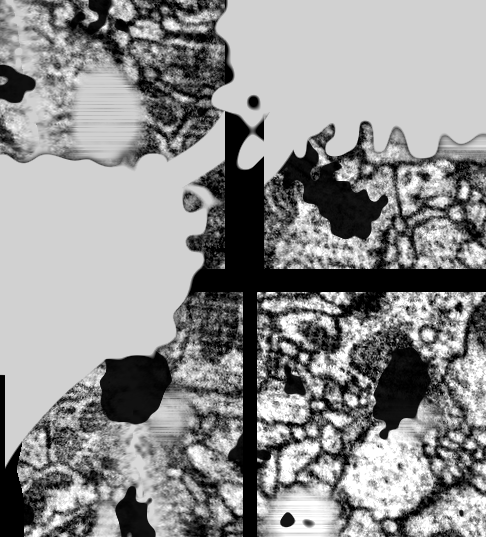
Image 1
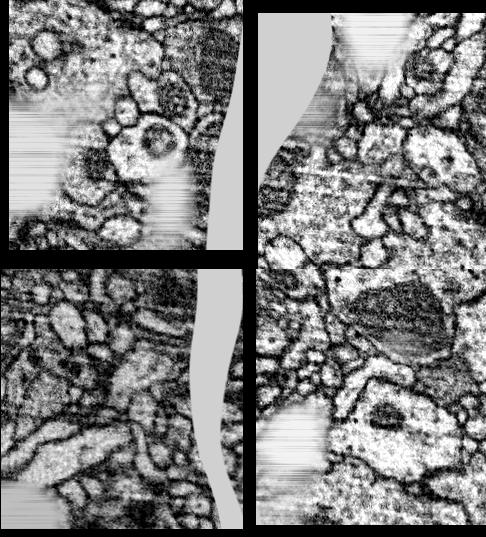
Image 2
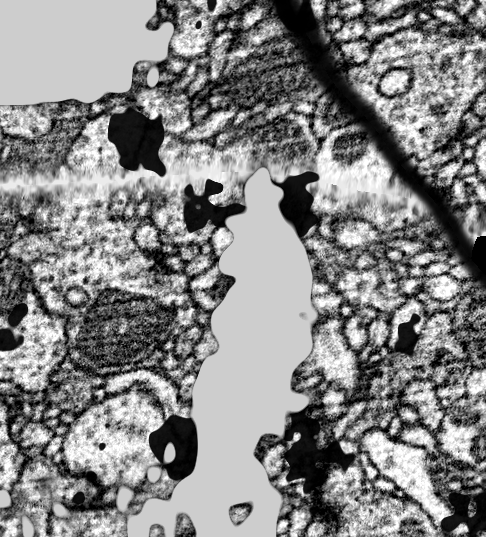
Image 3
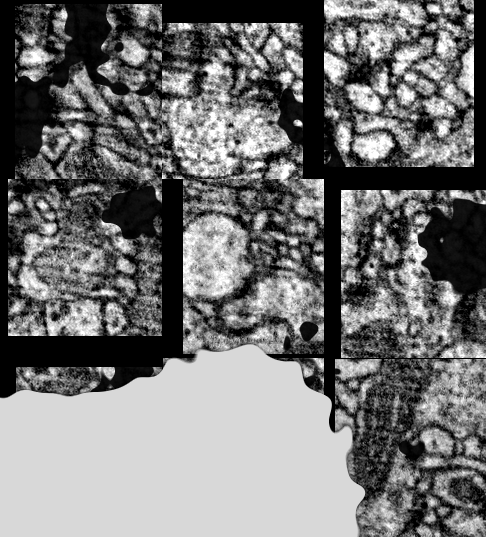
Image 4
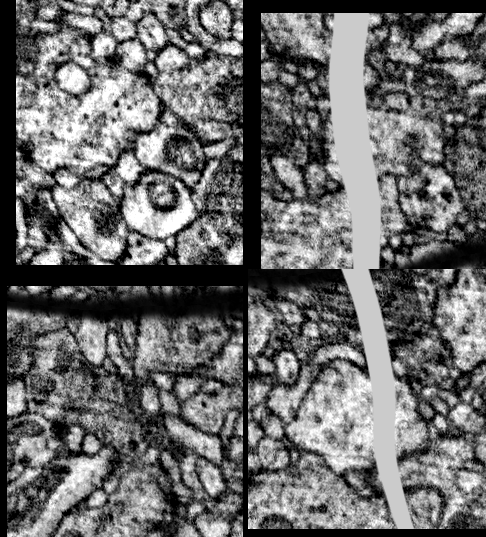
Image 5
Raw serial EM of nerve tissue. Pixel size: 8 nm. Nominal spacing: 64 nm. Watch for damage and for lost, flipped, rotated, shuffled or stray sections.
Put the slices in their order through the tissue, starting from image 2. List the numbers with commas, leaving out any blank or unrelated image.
2, 3, 5, 1, 4

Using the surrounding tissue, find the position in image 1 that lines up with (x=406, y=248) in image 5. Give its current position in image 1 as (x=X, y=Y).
(x=406, y=225)

